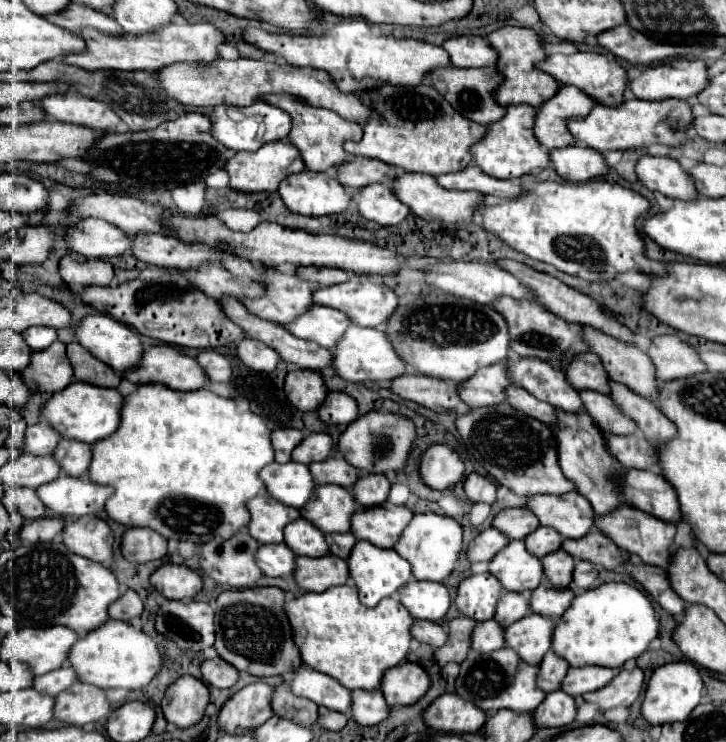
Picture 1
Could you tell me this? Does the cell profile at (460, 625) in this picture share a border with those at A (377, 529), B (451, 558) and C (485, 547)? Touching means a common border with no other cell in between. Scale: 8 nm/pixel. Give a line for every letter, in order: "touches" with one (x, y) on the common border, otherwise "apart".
A: apart
B: apart
C: apart

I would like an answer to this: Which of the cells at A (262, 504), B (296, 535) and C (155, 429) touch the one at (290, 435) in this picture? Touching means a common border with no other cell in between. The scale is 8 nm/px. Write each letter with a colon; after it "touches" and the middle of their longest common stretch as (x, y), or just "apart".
A: apart
B: apart
C: touches (272, 444)

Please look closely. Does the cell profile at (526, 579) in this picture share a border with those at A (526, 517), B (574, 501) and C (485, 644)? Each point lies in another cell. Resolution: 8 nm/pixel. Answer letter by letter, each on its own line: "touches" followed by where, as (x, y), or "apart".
A: touches (518, 538)
B: apart
C: apart

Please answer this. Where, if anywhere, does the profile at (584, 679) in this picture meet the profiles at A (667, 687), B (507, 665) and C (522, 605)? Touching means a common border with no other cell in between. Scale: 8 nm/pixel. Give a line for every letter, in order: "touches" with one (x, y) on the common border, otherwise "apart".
A: apart
B: apart
C: apart

